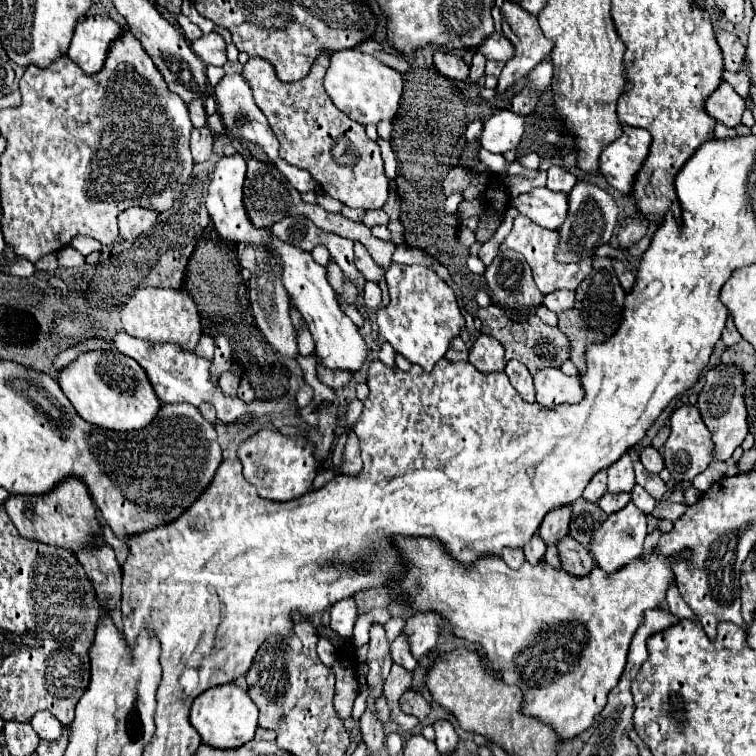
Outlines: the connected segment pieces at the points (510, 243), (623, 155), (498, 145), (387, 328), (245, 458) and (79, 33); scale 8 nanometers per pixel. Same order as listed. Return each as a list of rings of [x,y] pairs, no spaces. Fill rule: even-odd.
[[[517,216],[513,222],[513,228],[511,228],[511,234],[505,238],[505,242],[499,246],[499,250],[515,250],[515,252],[523,254],[527,264],[533,270],[533,280],[543,294],[549,294],[549,292],[555,292],[561,288],[575,290],[583,282],[583,278],[591,272],[591,260],[579,260],[575,264],[559,264],[559,262],[555,262],[555,244],[557,244],[555,230],[541,228],[533,222],[529,222],[529,218]]]
[[[623,126],[623,136],[601,152],[601,174],[615,190],[623,194],[633,192],[633,180],[649,154],[649,144],[651,134],[647,130]]]
[[[499,110],[485,122],[479,142],[485,150],[493,154],[505,154],[507,150],[517,148],[523,130],[525,130],[525,118],[509,110]]]
[[[391,264],[385,274],[391,304],[377,310],[379,334],[411,364],[419,364],[427,372],[445,356],[451,342],[465,328],[465,318],[457,306],[453,290],[425,266]]]
[[[263,428],[255,432],[251,438],[243,440],[239,444],[237,456],[243,464],[245,480],[257,488],[261,498],[275,500],[275,502],[295,500],[305,492],[309,492],[319,472],[315,446],[305,436],[283,436],[281,432],[269,428]]]
[[[89,16],[75,26],[67,56],[85,74],[97,74],[105,64],[109,44],[113,44],[121,32],[123,28],[109,16]]]

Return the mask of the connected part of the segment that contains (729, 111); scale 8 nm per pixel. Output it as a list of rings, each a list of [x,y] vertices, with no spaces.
[[[721,82],[717,90],[705,100],[705,112],[717,122],[735,128],[741,122],[741,114],[745,110],[745,100],[733,90],[729,82]]]

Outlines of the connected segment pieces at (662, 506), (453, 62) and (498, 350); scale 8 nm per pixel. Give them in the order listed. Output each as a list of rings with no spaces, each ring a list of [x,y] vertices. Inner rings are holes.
[[[673,488],[671,496],[663,502],[659,502],[655,506],[655,510],[651,512],[651,516],[657,518],[657,520],[677,520],[685,510],[687,510],[687,506],[685,506],[685,500],[683,500],[683,490]]]
[[[435,50],[433,64],[443,76],[447,76],[451,80],[465,80],[469,76],[469,66],[463,62],[463,58],[459,58],[451,52]]]
[[[477,336],[471,352],[469,352],[469,362],[483,374],[491,372],[503,372],[505,370],[505,356],[503,356],[503,346],[493,338],[493,336]]]

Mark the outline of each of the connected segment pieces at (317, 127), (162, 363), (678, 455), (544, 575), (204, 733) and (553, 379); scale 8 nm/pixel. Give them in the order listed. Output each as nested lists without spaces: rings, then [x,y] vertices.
[[[319,54],[303,80],[285,84],[273,74],[273,66],[267,66],[265,60],[249,58],[241,76],[251,86],[259,110],[267,116],[279,140],[279,156],[285,162],[307,170],[329,196],[349,208],[381,208],[387,202],[387,176],[379,146],[375,140],[367,138],[361,124],[337,110],[325,94],[321,82],[327,66],[329,54]]]
[[[119,332],[115,336],[115,348],[137,360],[139,366],[145,370],[153,390],[155,390],[155,396],[165,402],[165,404],[181,404],[181,402],[189,402],[193,404],[195,408],[199,408],[203,402],[209,402],[215,406],[217,410],[217,420],[221,420],[223,424],[231,424],[235,422],[237,418],[241,416],[247,416],[247,414],[253,414],[253,416],[267,416],[267,414],[281,414],[285,410],[291,408],[291,400],[285,400],[285,398],[269,398],[269,400],[253,400],[253,402],[243,402],[241,398],[237,396],[229,396],[225,394],[219,386],[213,384],[211,380],[211,362],[197,356],[195,352],[191,350],[185,350],[177,344],[157,344],[157,342],[147,342],[147,340],[137,340],[133,336],[129,336],[127,332]]]
[[[681,406],[679,410],[675,410],[671,416],[671,434],[663,448],[665,468],[671,472],[673,480],[675,482],[693,480],[697,474],[701,474],[713,460],[711,450],[713,450],[713,442],[707,426],[701,422],[699,410],[695,406]]]
[[[397,536],[395,538],[397,542],[397,552],[405,564],[405,570],[401,576],[397,576],[397,584],[393,586],[393,590],[413,608],[413,610],[421,610],[421,612],[427,612],[427,610],[435,610],[437,614],[441,614],[443,620],[447,620],[451,624],[451,634],[455,634],[457,638],[465,638],[473,644],[479,644],[483,648],[483,656],[487,660],[487,666],[495,672],[501,674],[503,682],[505,684],[515,684],[523,690],[523,706],[521,706],[521,712],[525,716],[531,716],[531,718],[537,718],[539,722],[543,724],[549,724],[553,726],[557,738],[561,742],[567,742],[567,740],[573,740],[577,736],[581,736],[587,728],[593,726],[595,722],[595,716],[605,708],[607,704],[607,694],[613,686],[617,686],[619,678],[621,678],[621,672],[625,668],[625,662],[627,662],[627,652],[629,652],[629,642],[637,630],[637,626],[643,622],[643,614],[645,610],[649,608],[659,608],[661,602],[665,600],[665,590],[669,588],[669,582],[675,582],[673,578],[673,570],[671,570],[671,560],[667,560],[665,556],[661,556],[659,552],[653,552],[647,562],[643,560],[633,560],[629,562],[627,566],[623,566],[623,570],[607,576],[599,566],[593,568],[593,574],[589,574],[589,578],[569,578],[569,574],[565,574],[563,570],[553,570],[545,560],[541,560],[537,566],[531,566],[529,562],[525,562],[521,568],[509,568],[501,556],[485,556],[485,558],[479,558],[475,560],[473,564],[461,564],[457,562],[455,558],[451,558],[447,554],[447,550],[443,548],[441,542],[437,542],[435,538],[405,538],[405,536]]]
[[[231,682],[217,688],[209,688],[193,700],[191,724],[199,732],[201,742],[207,746],[239,748],[245,742],[253,740],[253,734],[257,730],[257,714],[257,706],[249,698],[249,694]]]
[[[543,368],[533,374],[535,398],[541,406],[553,408],[565,402],[579,402],[583,398],[579,376],[565,376],[557,368]]]

